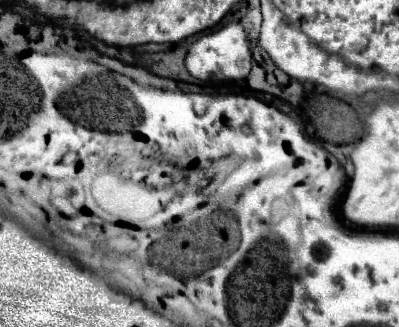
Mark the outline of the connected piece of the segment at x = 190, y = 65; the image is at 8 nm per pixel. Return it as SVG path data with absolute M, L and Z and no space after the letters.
M228 22L222 30L206 32L194 40L186 54L188 72L202 82L238 82L250 74L250 48L246 42L246 32L240 22Z

